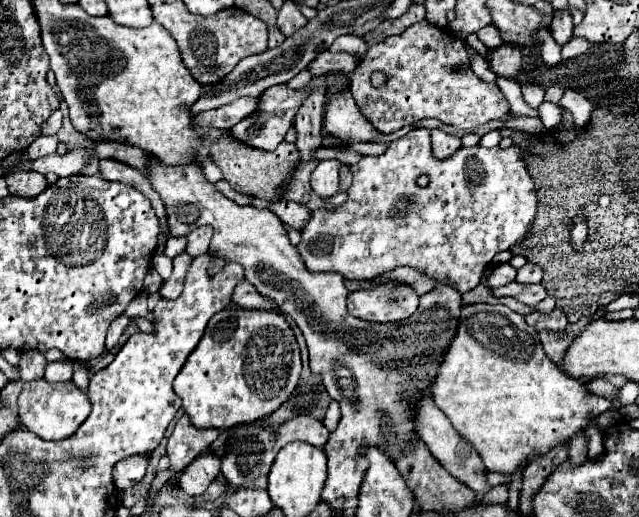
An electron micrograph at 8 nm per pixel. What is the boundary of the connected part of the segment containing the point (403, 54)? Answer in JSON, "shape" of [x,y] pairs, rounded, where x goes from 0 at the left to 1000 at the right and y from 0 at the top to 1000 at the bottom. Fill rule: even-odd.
{"shape":[[[668,41],[643,48],[628,68],[577,91],[562,130],[549,141],[549,180],[565,219],[596,257],[615,257],[634,242],[681,226],[718,250],[743,250],[765,230],[784,230],[797,215],[797,199],[778,164],[756,161],[734,130],[734,106],[721,75]],[[584,137],[599,137],[606,161],[587,172],[577,161]]]}

